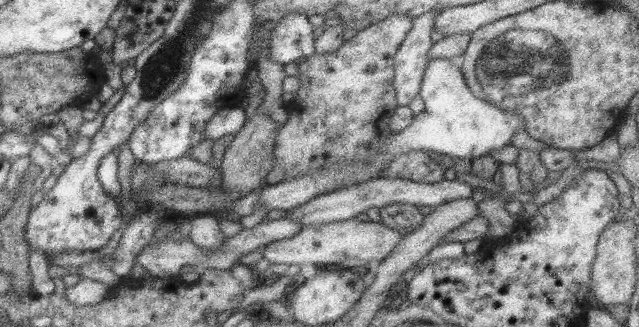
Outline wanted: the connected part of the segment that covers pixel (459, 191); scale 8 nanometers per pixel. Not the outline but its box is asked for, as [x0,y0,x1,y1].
[285,177,474,226]

